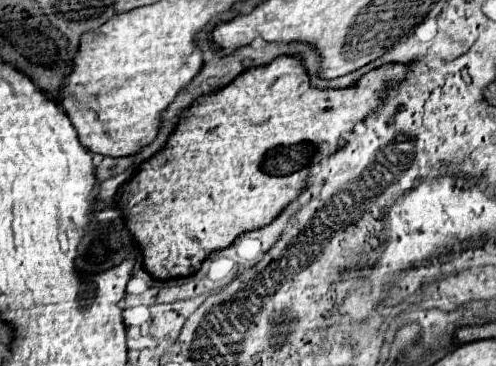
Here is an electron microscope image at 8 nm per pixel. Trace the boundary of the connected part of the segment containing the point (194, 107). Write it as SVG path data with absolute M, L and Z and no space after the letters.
M278 57L274 59L270 65L264 65L264 67L254 67L254 69L246 69L244 73L240 73L232 83L228 83L226 87L210 93L210 95L204 95L204 97L198 97L186 111L182 111L180 115L180 121L178 125L174 127L174 131L170 133L166 145L156 153L152 155L150 159L146 159L134 173L134 177L126 183L122 183L122 187L118 189L116 193L116 209L122 213L124 221L126 221L126 227L134 239L134 243L142 249L142 267L144 271L152 277L152 279L160 279L160 281L168 281L168 279L176 279L176 277L188 277L188 275L194 275L202 261L212 253L212 251L218 251L218 249L226 249L228 245L232 245L232 241L246 233L246 231L254 231L254 229L260 229L264 225L268 225L290 201L294 201L302 191L304 191L304 183L308 179L308 165L314 163L314 161L322 161L324 157L332 155L338 145L342 143L342 135L344 133L350 133L352 127L360 121L364 121L364 117L368 113L372 113L378 103L380 103L380 95L386 87L390 85L398 85L402 79L404 79L404 65L386 65L386 67L380 67L380 69L372 69L370 73L366 73L358 85L350 87L350 89L326 89L326 91L320 91L320 89L314 89L310 87L310 77L304 69L304 63L298 59L298 57Z

